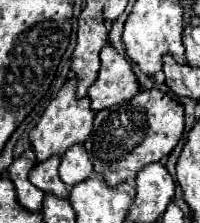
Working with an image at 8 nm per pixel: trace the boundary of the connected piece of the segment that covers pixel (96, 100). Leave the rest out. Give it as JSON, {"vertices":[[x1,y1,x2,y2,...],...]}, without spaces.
{"vertices":[[104,46,100,52,102,68,98,80,90,86,88,98,92,100,92,110,102,110,124,102,140,92,138,78,132,70,132,62,124,58,114,46]]}

